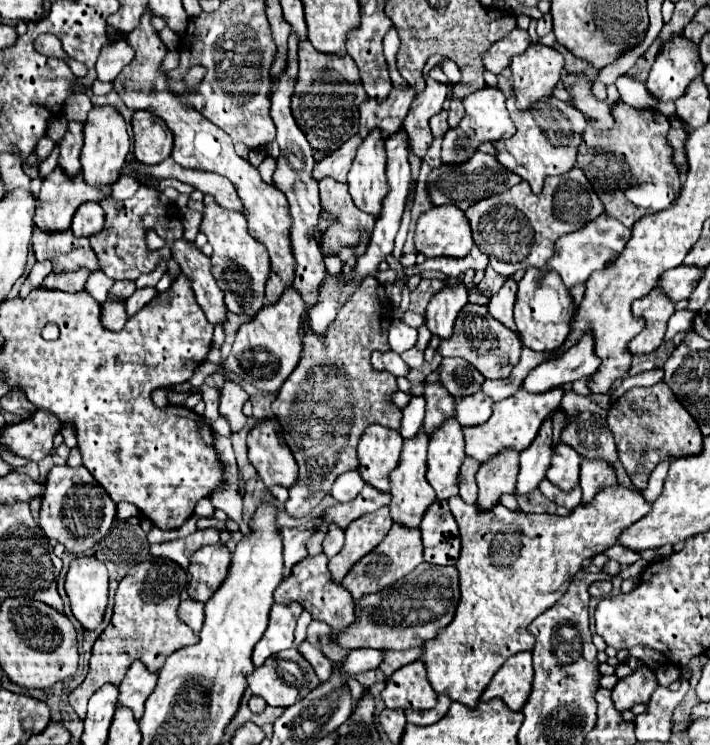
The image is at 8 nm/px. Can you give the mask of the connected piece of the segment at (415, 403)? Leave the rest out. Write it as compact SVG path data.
M413 396L409 401L409 405L401 409L403 417L401 417L401 429L399 429L399 433L403 437L415 435L415 431L421 427L423 417L425 417L425 407L426 402L423 396Z

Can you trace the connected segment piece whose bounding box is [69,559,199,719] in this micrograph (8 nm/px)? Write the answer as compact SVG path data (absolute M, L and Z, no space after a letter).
M151 559L137 563L119 581L111 623L93 645L85 681L69 695L69 703L81 719L87 713L89 697L105 683L119 685L133 659L141 659L149 671L159 671L173 651L199 641L198 634L191 631L191 627L187 627L177 615L179 593L185 585L187 571L171 559Z

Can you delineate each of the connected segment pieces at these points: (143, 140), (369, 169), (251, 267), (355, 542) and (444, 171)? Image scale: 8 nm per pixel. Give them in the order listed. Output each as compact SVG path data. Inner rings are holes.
M137 111L133 115L133 137L137 161L147 165L157 165L165 161L173 151L173 135L163 119L155 117L151 111Z
M373 127L357 147L357 155L347 175L349 193L355 205L371 215L379 215L379 203L387 195L385 177L385 141L379 127Z
M213 197L203 199L205 211L199 231L207 235L213 255L211 255L211 271L219 289L225 293L225 305L233 313L255 315L265 305L265 281L269 275L269 255L261 241L253 239L247 231L247 221L239 211L227 211L215 203Z
M381 507L379 511L371 515L363 515L355 519L347 529L345 529L345 545L343 549L329 559L329 571L333 579L339 583L347 575L353 563L357 563L363 555L373 551L379 541L387 535L391 529L393 519L387 511L387 507Z
M475 151L473 157L467 159L465 163L457 163L457 165L441 163L439 167L431 167L427 175L427 193L429 193L431 205L453 203L465 211L467 207L471 207L471 203L477 203L479 199L485 199L487 195L493 195L493 193L503 193L517 183L519 183L517 175L507 171L501 163L497 163L493 155Z

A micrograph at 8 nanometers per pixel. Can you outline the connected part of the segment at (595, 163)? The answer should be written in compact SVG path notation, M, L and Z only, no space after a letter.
M623 101L611 105L615 127L605 135L597 131L589 119L587 131L577 153L577 167L595 187L607 215L633 227L645 215L663 211L679 197L681 181L671 161L671 147L667 145L669 119L653 109L635 109Z

